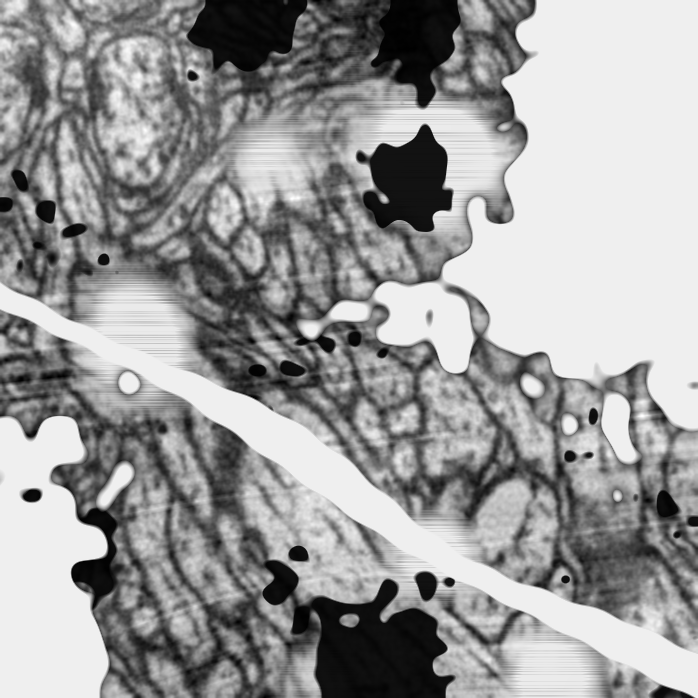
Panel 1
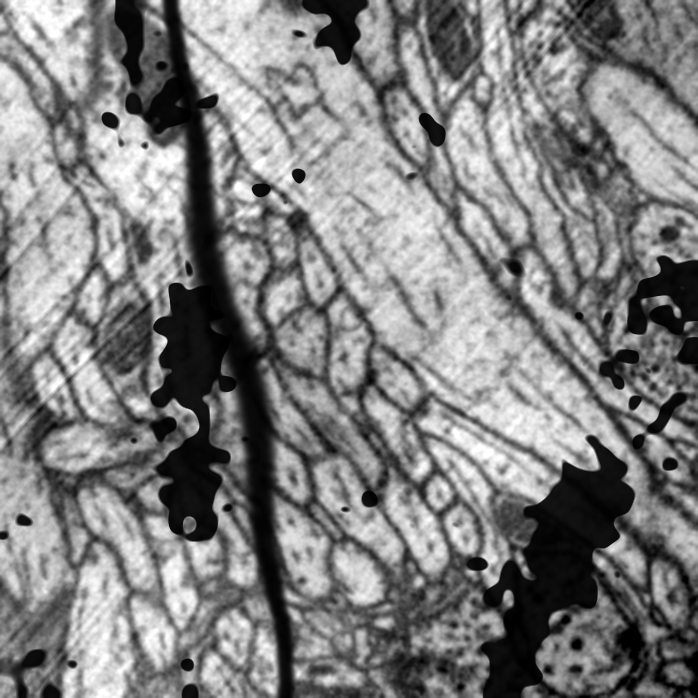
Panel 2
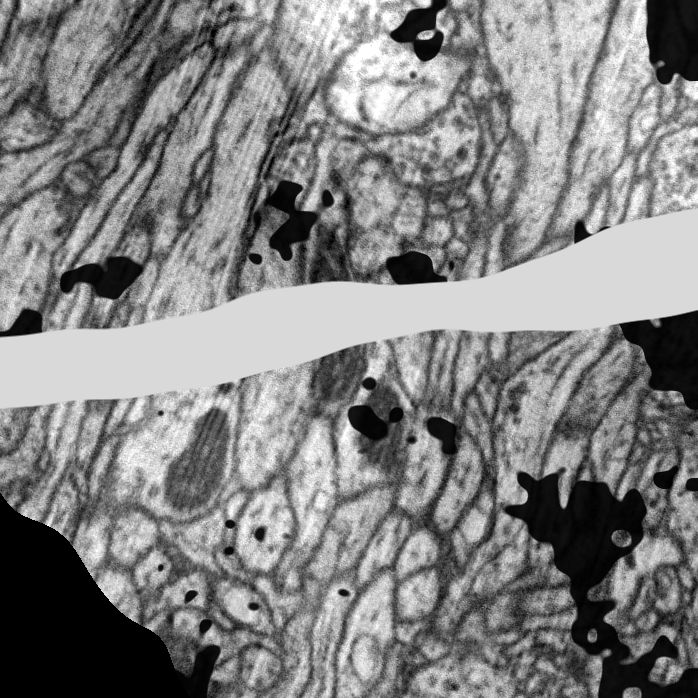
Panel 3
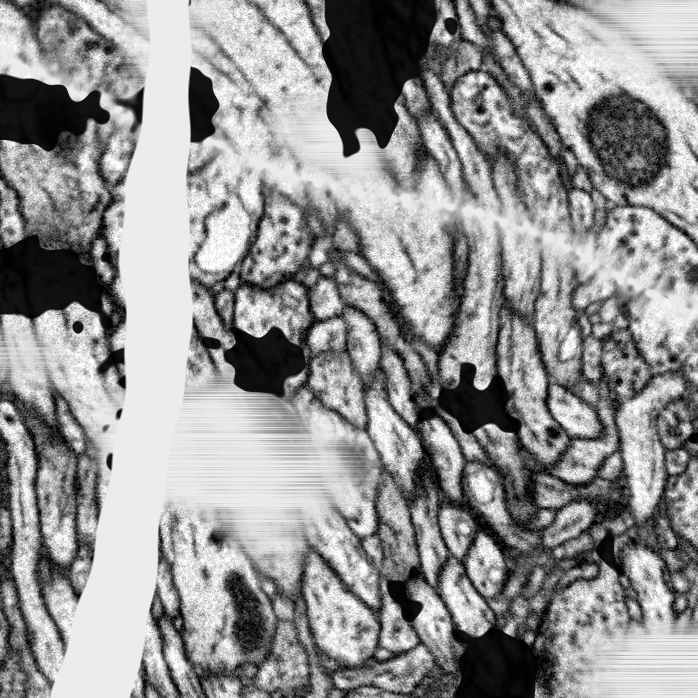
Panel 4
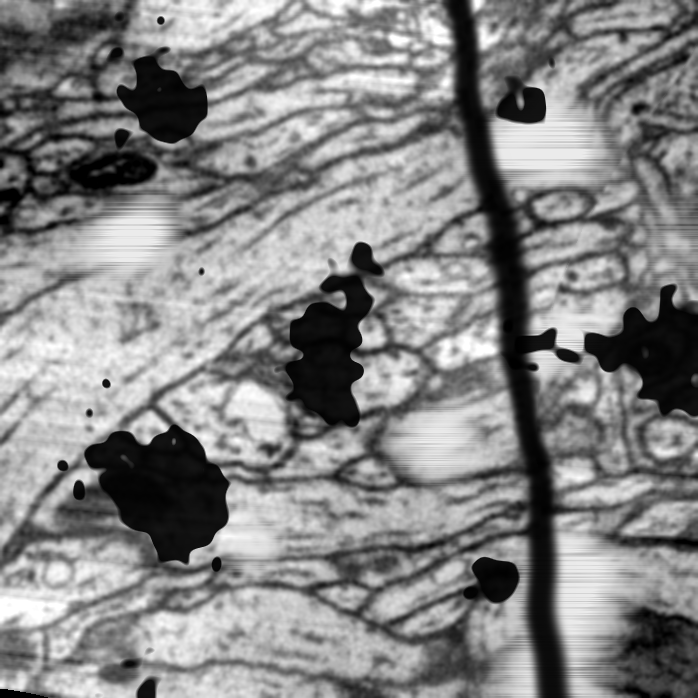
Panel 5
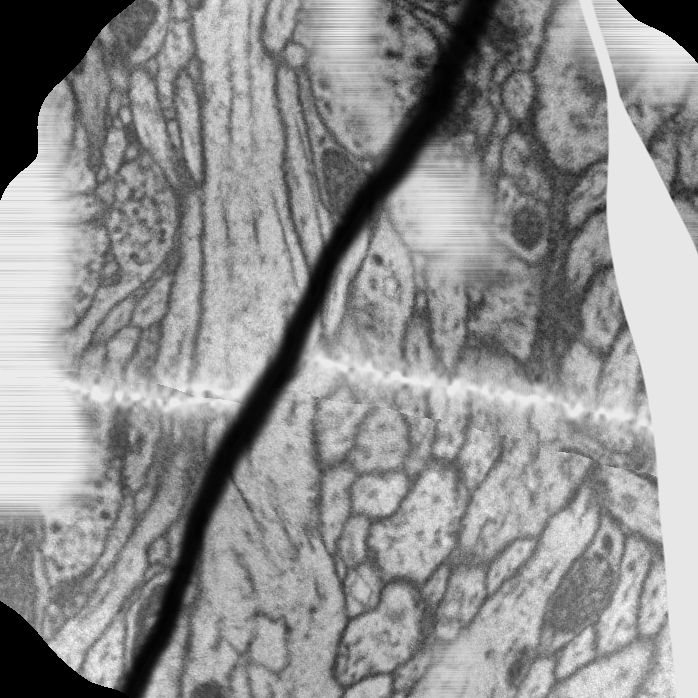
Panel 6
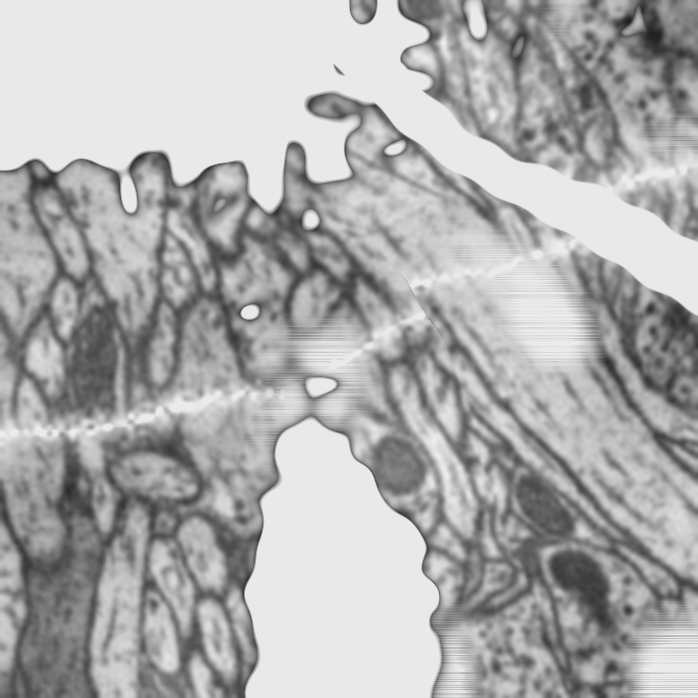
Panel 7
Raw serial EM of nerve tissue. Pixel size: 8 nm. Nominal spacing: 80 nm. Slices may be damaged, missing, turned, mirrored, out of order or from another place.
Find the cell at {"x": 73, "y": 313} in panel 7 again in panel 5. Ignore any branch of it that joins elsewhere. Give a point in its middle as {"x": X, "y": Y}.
{"x": 350, "y": 595}

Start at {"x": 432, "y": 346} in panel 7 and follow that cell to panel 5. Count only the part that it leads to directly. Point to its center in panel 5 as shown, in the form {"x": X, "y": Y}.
{"x": 468, "y": 236}

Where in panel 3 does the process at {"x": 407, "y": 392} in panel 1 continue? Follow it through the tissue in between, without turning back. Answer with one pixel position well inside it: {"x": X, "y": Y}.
{"x": 412, "y": 343}

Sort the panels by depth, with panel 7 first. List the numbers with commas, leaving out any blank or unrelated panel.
7, 6, 2, 5, 1, 4, 3

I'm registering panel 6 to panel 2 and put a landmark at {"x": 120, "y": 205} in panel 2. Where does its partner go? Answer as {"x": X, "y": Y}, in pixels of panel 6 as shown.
{"x": 513, "y": 696}

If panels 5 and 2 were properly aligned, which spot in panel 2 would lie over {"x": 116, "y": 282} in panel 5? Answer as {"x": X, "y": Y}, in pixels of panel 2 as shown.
{"x": 332, "y": 63}

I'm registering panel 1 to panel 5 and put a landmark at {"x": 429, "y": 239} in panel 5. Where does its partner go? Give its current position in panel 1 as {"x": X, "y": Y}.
{"x": 307, "y": 397}

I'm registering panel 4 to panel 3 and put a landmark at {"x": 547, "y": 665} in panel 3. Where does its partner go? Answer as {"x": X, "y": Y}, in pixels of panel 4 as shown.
{"x": 630, "y": 554}

